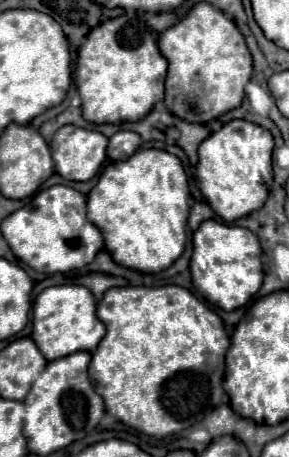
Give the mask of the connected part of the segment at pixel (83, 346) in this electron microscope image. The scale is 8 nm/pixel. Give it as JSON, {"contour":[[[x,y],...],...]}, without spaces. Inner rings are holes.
{"contour":[[[63,284],[45,288],[33,306],[33,332],[31,338],[43,352],[47,360],[63,358],[67,354],[87,350],[93,352],[95,346],[101,342],[105,330],[103,322],[95,318],[95,298],[89,288],[77,284]]]}

